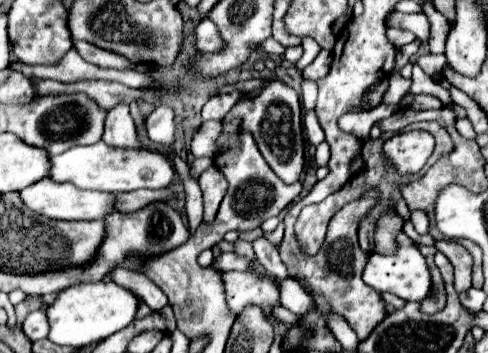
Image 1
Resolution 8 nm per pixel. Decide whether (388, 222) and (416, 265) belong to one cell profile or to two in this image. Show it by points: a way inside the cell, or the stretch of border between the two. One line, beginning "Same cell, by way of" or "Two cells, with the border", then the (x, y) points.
Two cells, with the border (373, 253), (379, 255), (390, 255), (391, 253), (394, 253), (397, 248), (395, 239), (397, 238), (397, 235), (401, 231), (403, 231)

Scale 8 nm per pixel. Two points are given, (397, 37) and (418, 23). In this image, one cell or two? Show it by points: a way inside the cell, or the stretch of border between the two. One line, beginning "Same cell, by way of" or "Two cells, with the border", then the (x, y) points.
Two cells, with the border (389, 27), (399, 26), (405, 28), (406, 30), (410, 30), (410, 32), (413, 32), (416, 35), (417, 39)

